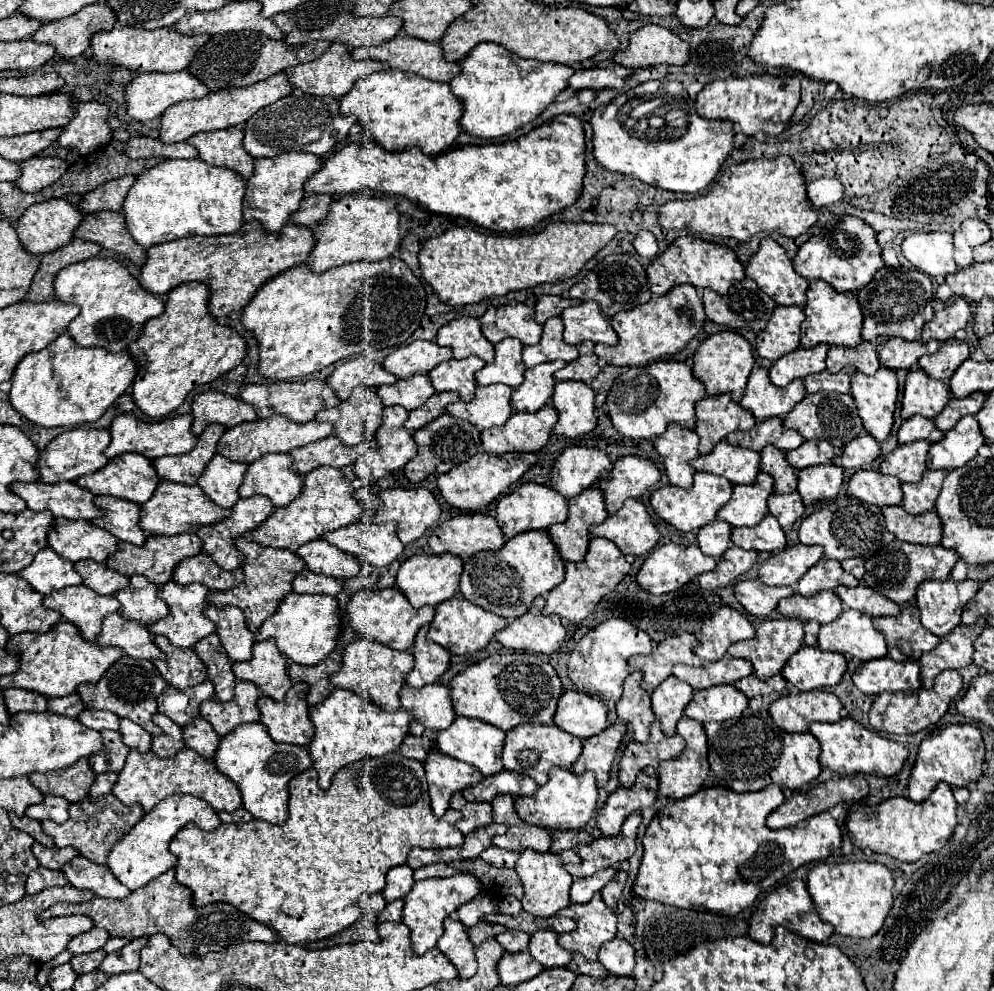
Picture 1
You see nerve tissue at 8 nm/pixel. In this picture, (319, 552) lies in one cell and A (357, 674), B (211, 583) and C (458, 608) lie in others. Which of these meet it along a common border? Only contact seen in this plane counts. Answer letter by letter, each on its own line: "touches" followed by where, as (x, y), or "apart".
A: apart
B: apart
C: apart

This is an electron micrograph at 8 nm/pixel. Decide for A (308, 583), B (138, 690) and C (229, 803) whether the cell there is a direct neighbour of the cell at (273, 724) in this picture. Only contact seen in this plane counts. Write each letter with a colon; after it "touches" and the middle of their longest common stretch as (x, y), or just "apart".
A: apart
B: apart
C: apart

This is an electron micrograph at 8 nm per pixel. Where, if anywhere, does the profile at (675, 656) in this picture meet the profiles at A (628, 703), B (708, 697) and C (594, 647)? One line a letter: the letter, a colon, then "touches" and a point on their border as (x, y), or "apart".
A: touches (641, 680)
B: apart
C: touches (638, 654)

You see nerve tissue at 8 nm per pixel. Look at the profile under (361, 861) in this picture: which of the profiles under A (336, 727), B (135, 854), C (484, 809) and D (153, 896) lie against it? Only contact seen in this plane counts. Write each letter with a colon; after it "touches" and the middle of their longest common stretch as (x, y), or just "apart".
A: touches (343, 766)
B: touches (179, 830)
C: touches (458, 819)
D: touches (224, 902)

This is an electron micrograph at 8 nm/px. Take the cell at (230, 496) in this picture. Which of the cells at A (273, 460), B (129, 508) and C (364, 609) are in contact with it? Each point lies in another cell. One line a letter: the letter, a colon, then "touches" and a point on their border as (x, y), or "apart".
A: touches (242, 481)
B: apart
C: apart

